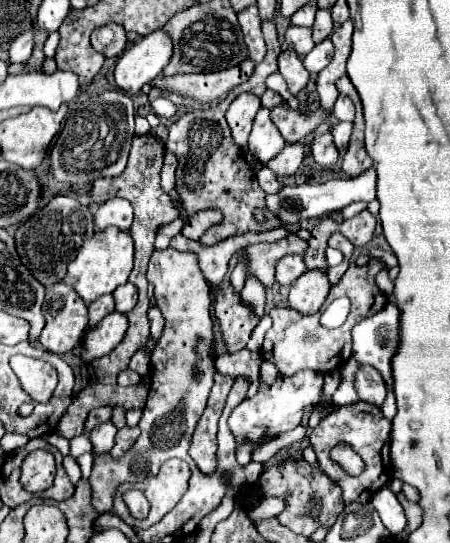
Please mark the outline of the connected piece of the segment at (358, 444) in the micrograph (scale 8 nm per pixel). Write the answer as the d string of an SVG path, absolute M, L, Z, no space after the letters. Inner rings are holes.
M355 402L349 406L339 406L335 412L331 412L327 418L319 422L315 430L309 432L309 444L317 454L319 468L343 490L343 502L353 504L353 502L369 502L369 498L379 492L387 482L391 480L391 460L389 460L389 432L391 432L391 422L383 416L379 406L367 404L367 402ZM337 444L349 444L353 450L357 450L359 456L363 456L365 462L365 472L357 478L343 474L343 470L331 462L329 450Z

